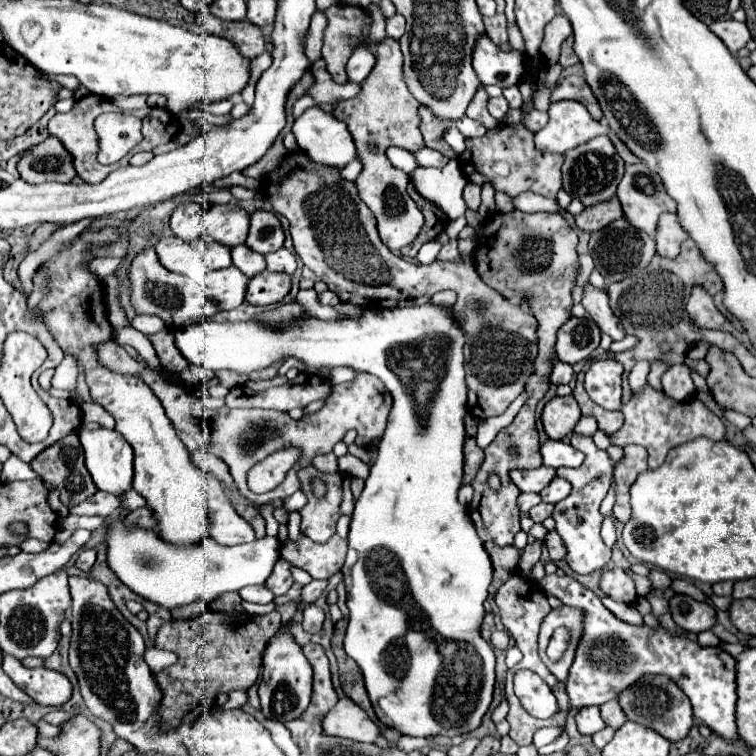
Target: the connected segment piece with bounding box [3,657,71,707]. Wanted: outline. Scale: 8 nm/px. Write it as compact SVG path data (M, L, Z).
M15 657L3 659L3 671L23 693L27 693L39 705L59 707L71 699L71 683L59 671L47 667L27 669Z

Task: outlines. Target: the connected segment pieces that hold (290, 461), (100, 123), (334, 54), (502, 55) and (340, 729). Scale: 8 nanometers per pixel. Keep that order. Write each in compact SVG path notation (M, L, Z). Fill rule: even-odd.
M285 447L271 453L249 471L249 489L253 493L267 493L275 489L279 483L283 483L287 471L299 461L299 457L301 449L297 447Z
M103 113L95 119L99 135L99 163L111 165L121 161L143 137L141 121L131 113Z
M333 5L327 11L329 25L325 29L323 59L335 83L347 83L345 65L353 51L359 47L363 27L371 25L365 9L353 5Z
M487 33L479 35L473 47L473 69L483 85L499 85L501 89L519 83L525 73L521 53L501 51Z
M347 697L339 699L339 703L325 715L323 733L359 743L373 743L379 737L377 725Z

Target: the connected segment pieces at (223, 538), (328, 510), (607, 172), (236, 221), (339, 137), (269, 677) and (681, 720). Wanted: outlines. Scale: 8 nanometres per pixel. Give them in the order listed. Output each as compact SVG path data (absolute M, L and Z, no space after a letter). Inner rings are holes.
M209 473L205 483L207 483L207 519L211 537L221 545L239 545L255 541L253 527L243 517L237 515L221 483Z
M313 465L299 471L299 479L303 483L303 491L309 499L309 503L301 509L301 531L315 543L325 543L335 535L337 519L341 517L341 501L343 501L343 479L347 475L335 473L325 475L319 473ZM313 479L321 479L327 487L327 493L323 497L317 497L313 493Z
M595 137L583 145L577 145L575 149L569 149L563 161L563 189L573 197L577 197L583 205L595 205L611 199L617 191L617 185L623 177L625 163L623 159L615 153L615 147L609 137Z
M213 205L203 215L203 227L213 241L235 247L247 239L249 215L239 205Z
M319 107L303 111L293 125L293 133L299 149L303 149L313 161L331 167L345 167L357 159L357 149L347 125Z
M291 619L289 623L283 623L279 631L269 639L263 651L263 681L259 685L261 711L265 713L265 717L277 719L281 723L299 717L307 709L311 699L311 685L313 685L311 663L303 655L301 645L289 633L293 621L295 619Z
M643 675L635 685L621 691L617 701L623 707L629 721L635 721L639 725L645 725L645 727L657 731L667 741L685 739L687 733L691 731L691 727L695 725L689 697L675 685L675 681L671 677L665 677L665 675Z

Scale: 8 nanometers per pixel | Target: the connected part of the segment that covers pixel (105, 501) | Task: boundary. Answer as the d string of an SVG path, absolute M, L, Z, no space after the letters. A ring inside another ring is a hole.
M97 491L93 497L85 499L81 505L71 507L69 513L73 515L97 515L97 517L109 517L119 509L121 501L113 493L103 493Z

